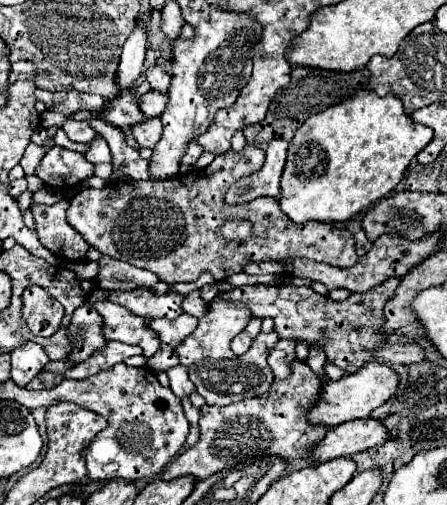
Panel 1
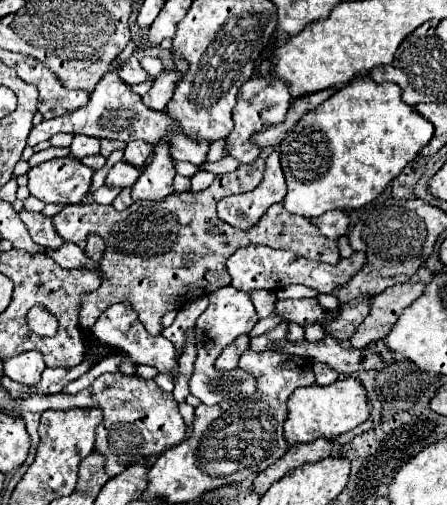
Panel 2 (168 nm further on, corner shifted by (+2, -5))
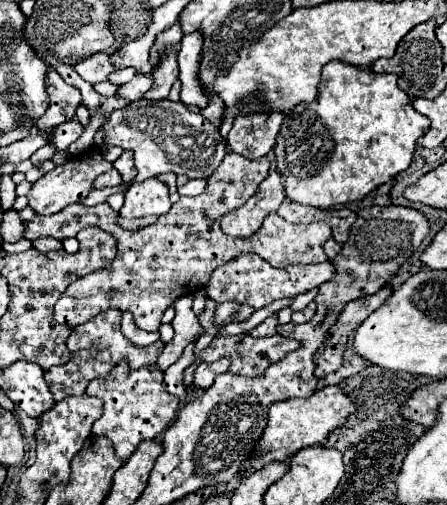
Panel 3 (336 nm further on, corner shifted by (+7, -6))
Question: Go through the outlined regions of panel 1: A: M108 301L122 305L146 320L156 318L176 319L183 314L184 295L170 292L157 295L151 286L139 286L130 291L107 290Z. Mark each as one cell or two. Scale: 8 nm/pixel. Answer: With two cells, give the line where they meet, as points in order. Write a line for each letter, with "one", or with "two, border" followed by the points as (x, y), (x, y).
A: one

